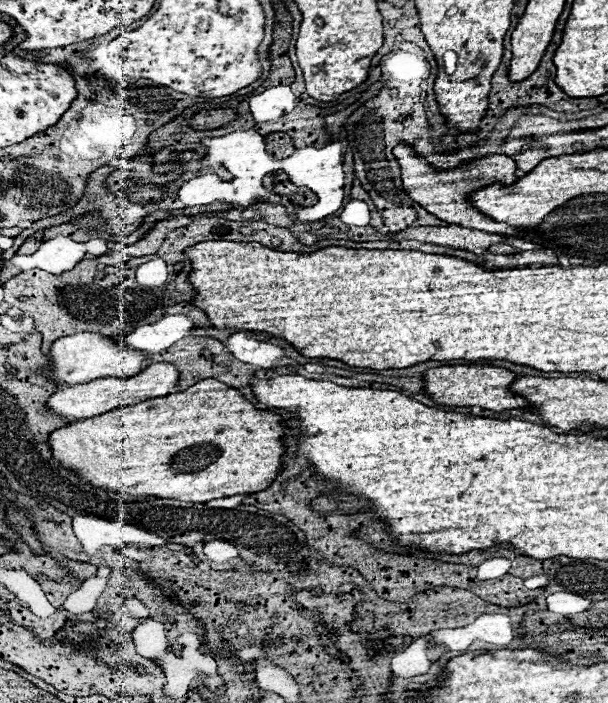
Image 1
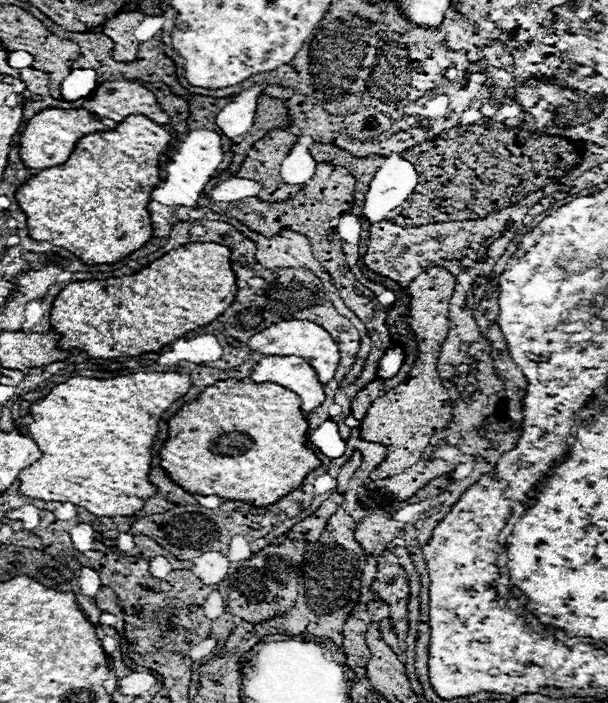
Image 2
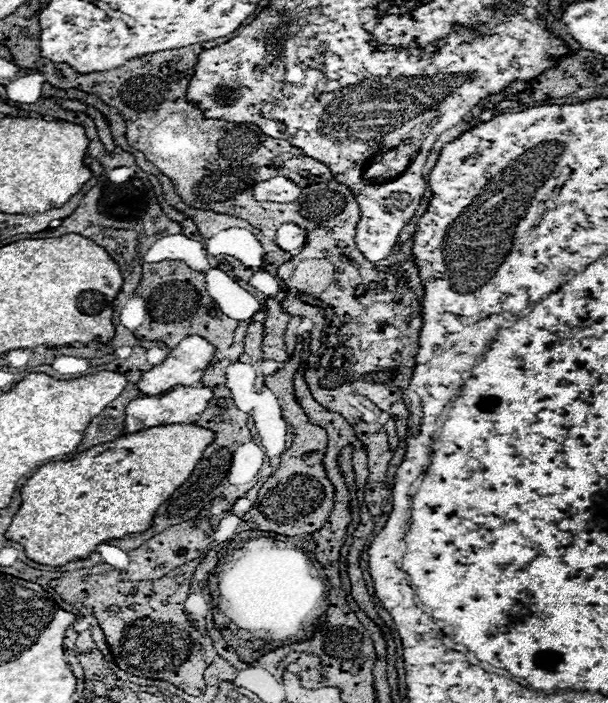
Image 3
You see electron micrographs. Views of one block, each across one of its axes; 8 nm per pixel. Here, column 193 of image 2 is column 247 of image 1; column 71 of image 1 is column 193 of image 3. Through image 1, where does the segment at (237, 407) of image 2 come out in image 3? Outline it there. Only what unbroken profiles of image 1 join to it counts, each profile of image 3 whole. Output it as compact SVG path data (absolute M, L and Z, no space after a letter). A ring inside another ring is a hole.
M168 424L92 446L72 460L48 462L20 488L22 504L6 538L22 544L32 562L64 566L88 558L106 540L144 532L158 506L190 478L212 440L214 432L196 424Z

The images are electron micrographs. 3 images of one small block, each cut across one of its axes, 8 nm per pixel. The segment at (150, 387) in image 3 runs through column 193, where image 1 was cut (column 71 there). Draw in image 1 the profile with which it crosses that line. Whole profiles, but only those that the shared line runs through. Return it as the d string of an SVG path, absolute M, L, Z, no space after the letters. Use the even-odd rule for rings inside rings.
M74 334L74 336L64 336L58 338L52 344L50 350L50 362L46 368L46 376L58 384L58 386L70 386L70 384L82 384L82 382L90 382L96 378L128 378L138 374L146 364L150 364L146 360L146 352L140 350L132 350L128 346L124 346L122 342L116 342L116 338L104 338L102 334Z

